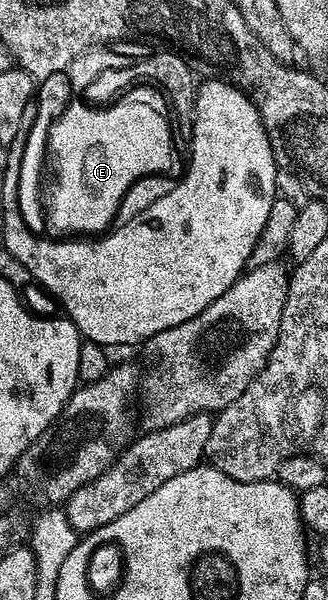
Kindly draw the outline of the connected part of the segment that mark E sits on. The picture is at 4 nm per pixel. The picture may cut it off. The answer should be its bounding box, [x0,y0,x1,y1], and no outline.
[44,100,177,238]

